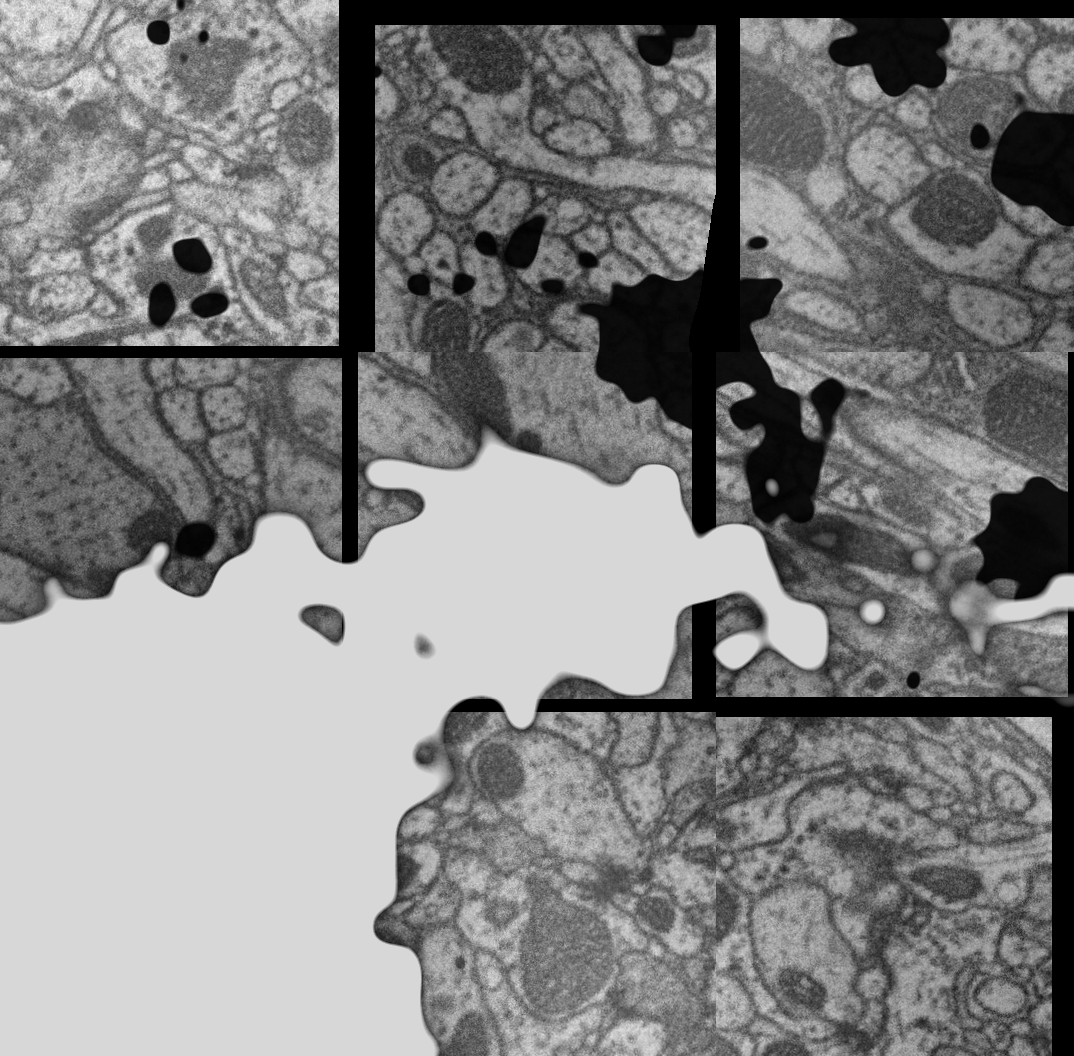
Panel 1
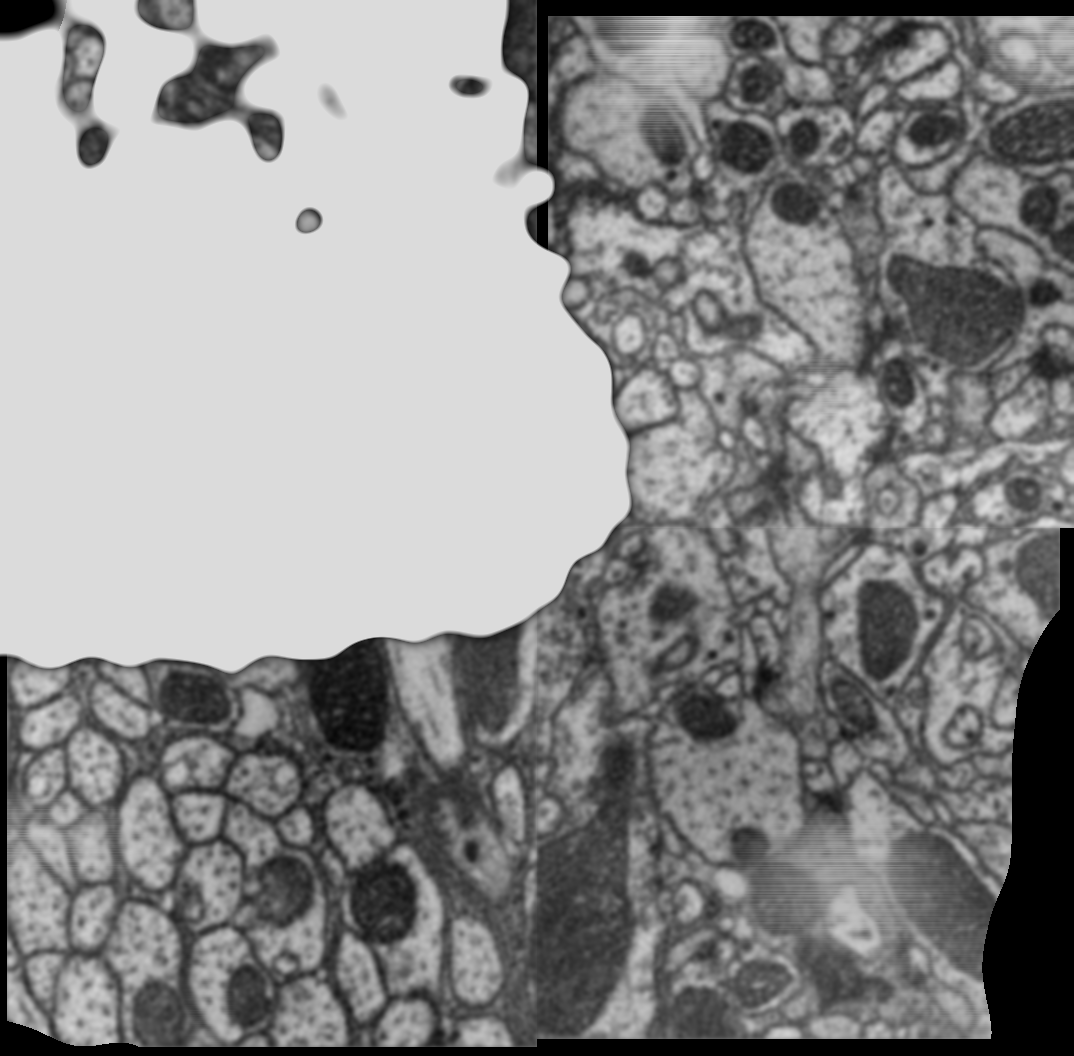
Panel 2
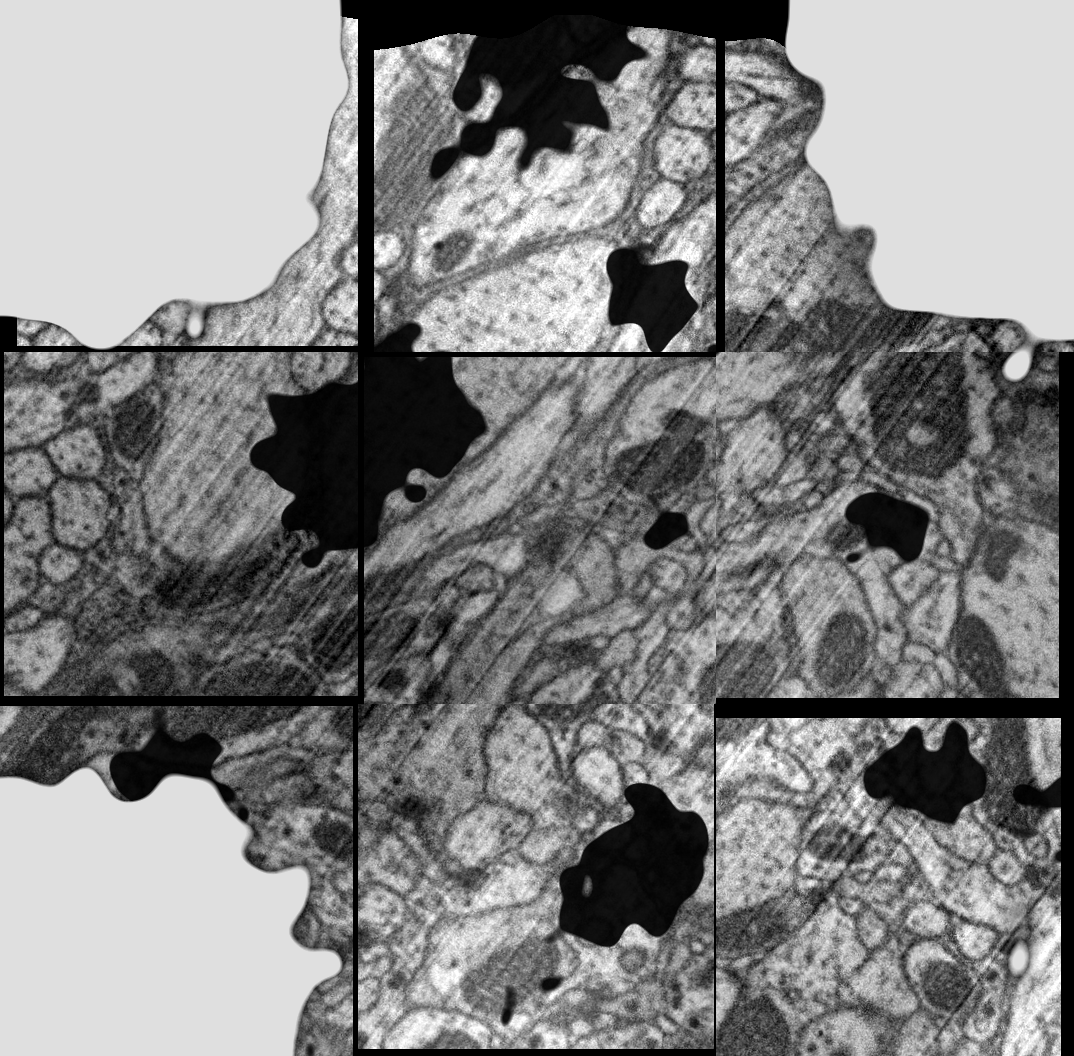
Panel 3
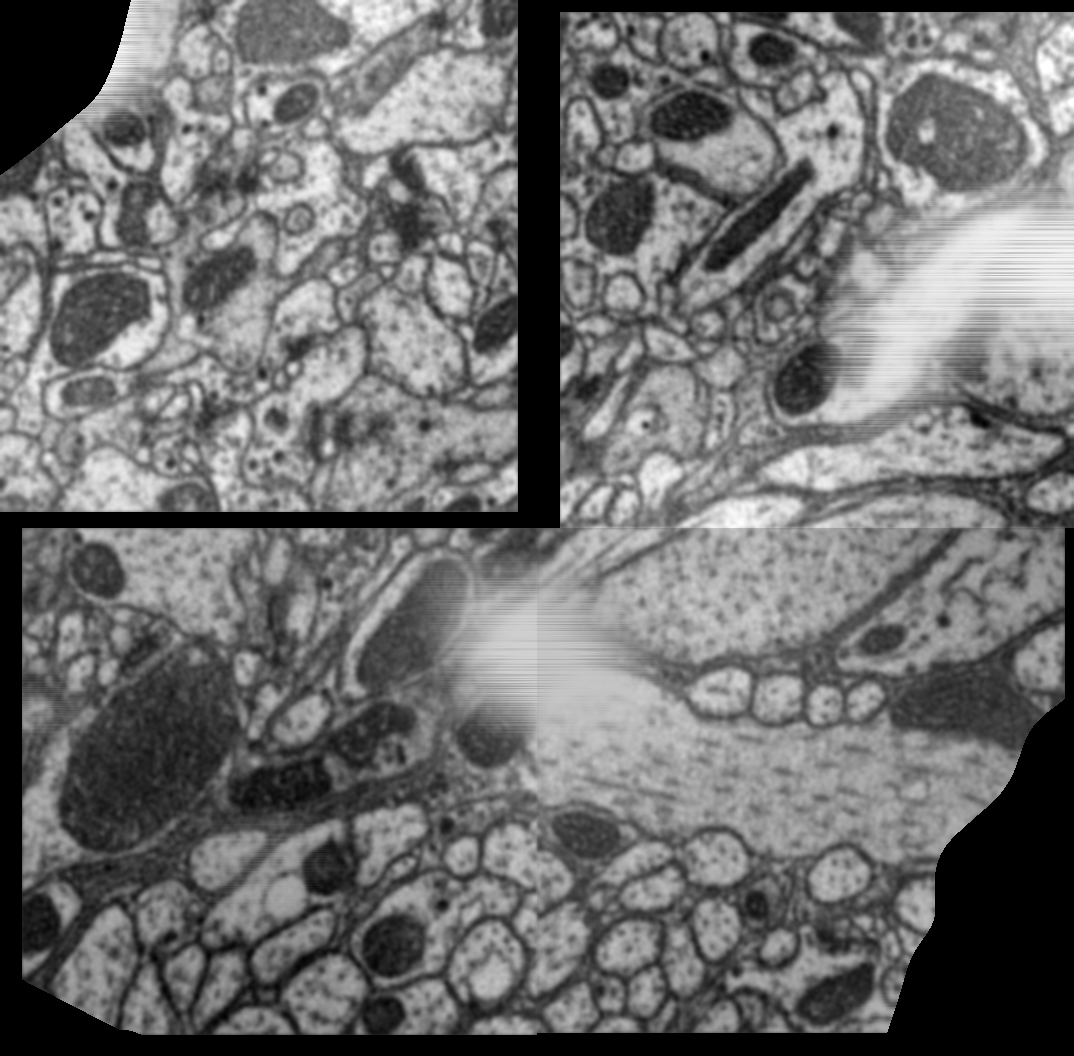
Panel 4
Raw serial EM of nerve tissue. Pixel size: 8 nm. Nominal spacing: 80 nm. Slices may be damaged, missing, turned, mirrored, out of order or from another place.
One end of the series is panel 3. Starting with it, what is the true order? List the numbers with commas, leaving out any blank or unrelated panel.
3, 4, 2, 1

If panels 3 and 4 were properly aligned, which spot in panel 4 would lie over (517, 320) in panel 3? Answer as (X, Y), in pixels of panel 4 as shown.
(852, 546)

